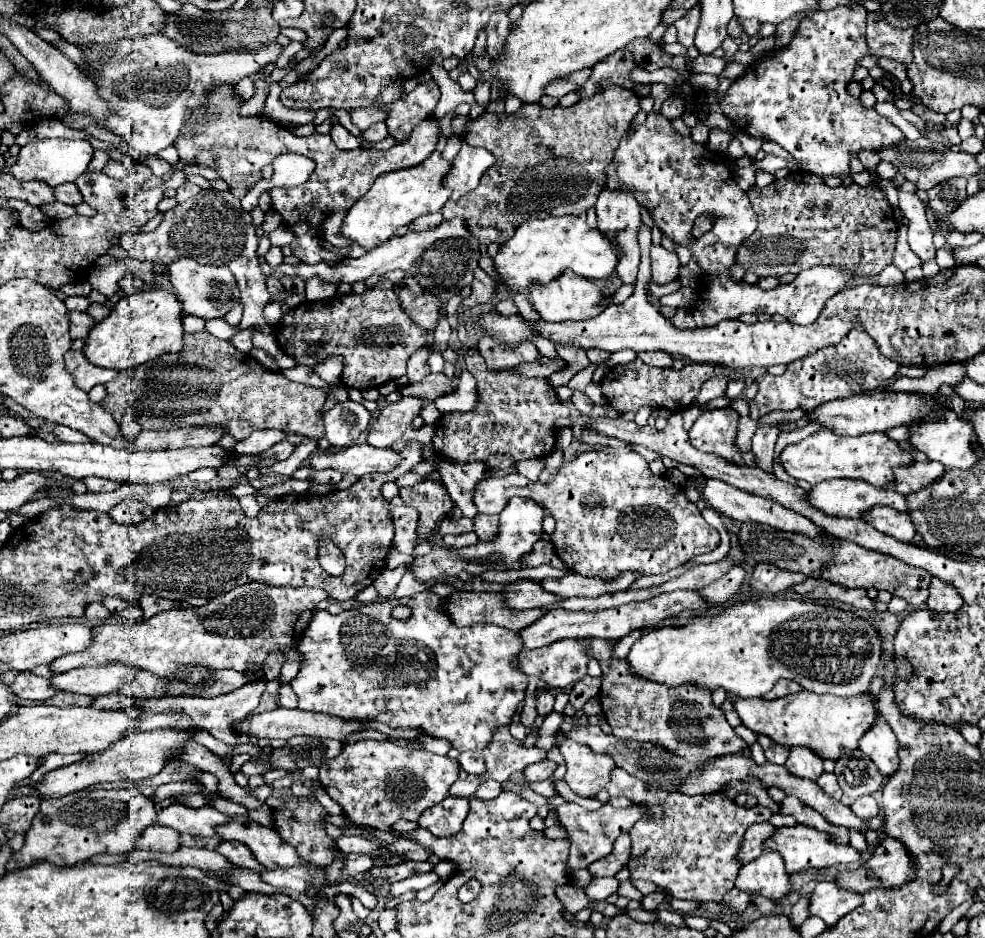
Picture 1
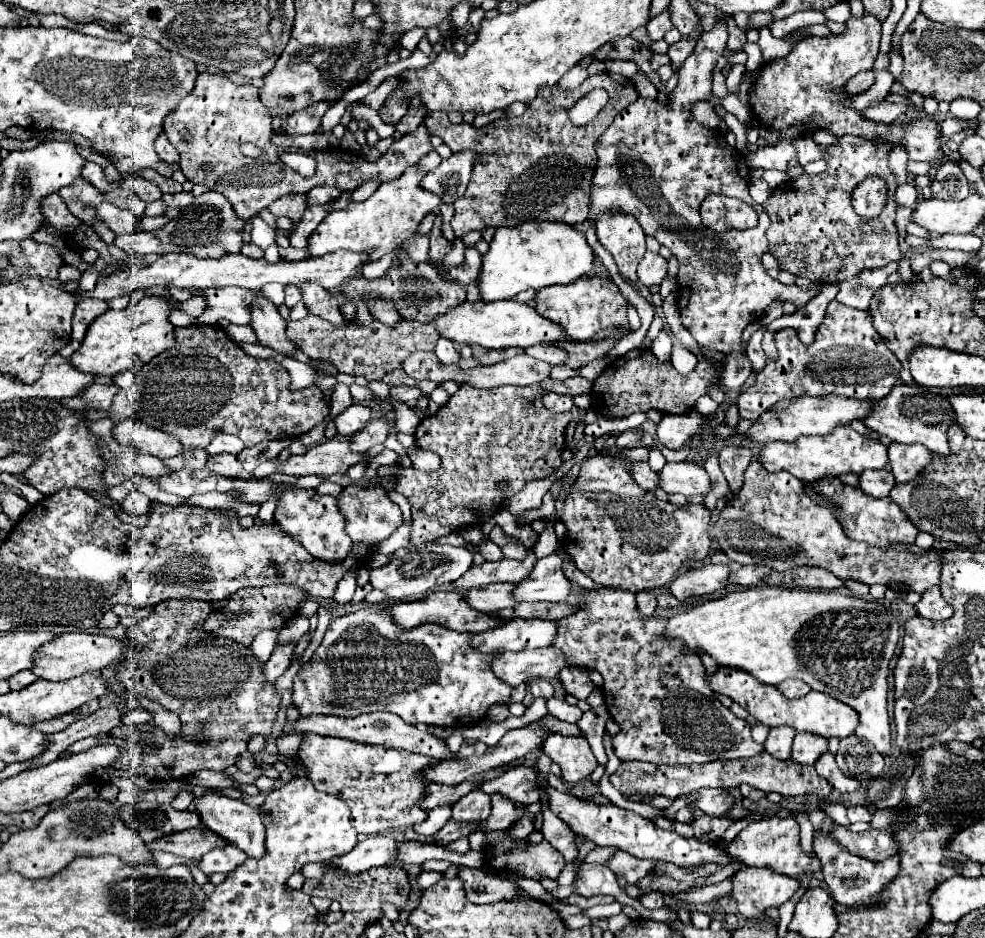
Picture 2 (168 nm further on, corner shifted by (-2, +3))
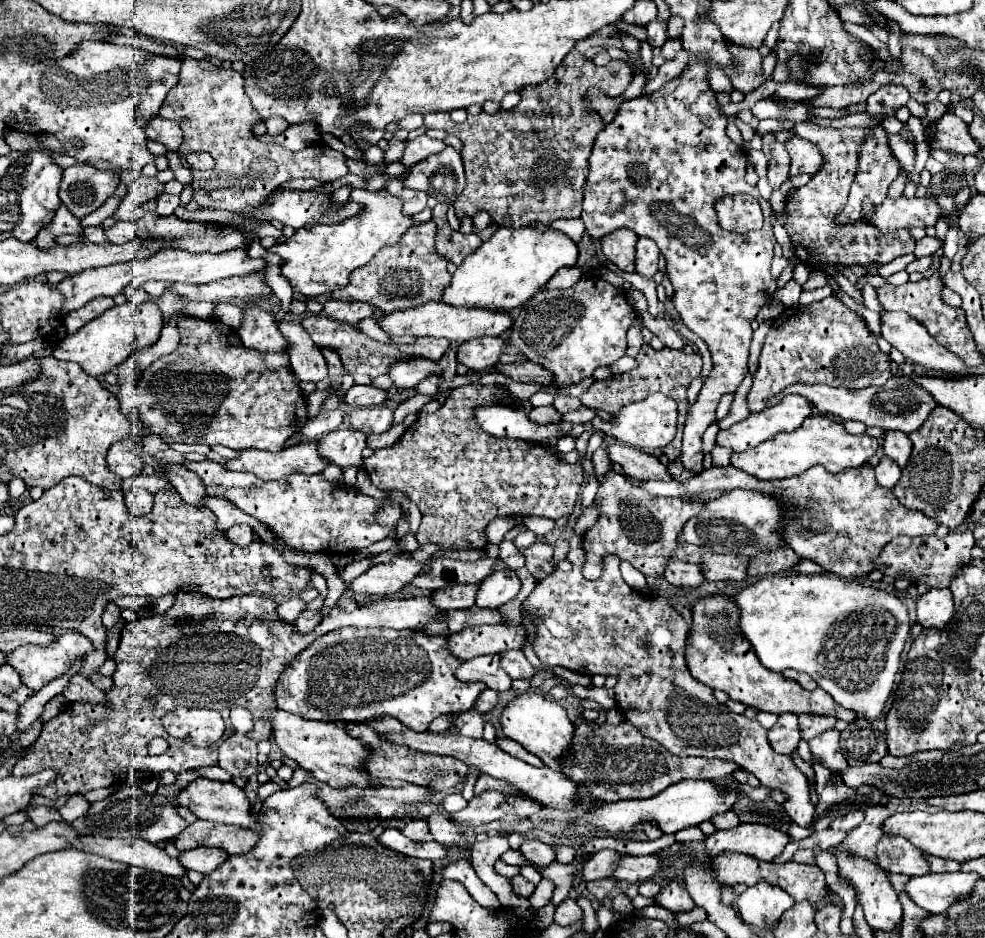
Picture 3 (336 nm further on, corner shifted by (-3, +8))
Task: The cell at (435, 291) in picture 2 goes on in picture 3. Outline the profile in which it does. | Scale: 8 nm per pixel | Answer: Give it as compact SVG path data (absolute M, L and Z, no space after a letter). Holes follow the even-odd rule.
M434 220L412 226L396 246L382 248L382 252L378 252L378 256L374 256L374 260L370 260L368 266L354 270L350 276L350 284L346 288L334 290L332 298L348 302L366 302L386 314L402 308L416 308L432 300L440 300L452 276L446 270L446 258L438 256L438 252L434 250L434 236Z

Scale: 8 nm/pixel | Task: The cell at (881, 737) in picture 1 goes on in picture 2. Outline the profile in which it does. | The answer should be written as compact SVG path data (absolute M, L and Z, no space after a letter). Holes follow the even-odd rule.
M751 587L727 593L721 599L705 601L667 621L665 637L681 639L683 647L697 653L705 651L719 667L741 669L765 685L779 685L787 677L805 681L813 691L827 693L847 703L859 713L857 737L869 741L881 755L891 751L891 723L887 713L887 671L899 643L899 621L879 601L857 599L843 593L805 591L783 587Z

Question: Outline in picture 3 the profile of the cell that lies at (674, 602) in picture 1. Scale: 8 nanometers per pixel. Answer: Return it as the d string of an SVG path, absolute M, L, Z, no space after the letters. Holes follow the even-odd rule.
M478 626L464 628L448 636L448 648L458 660L470 660L474 656L498 654L502 650L522 650L526 630L524 626Z

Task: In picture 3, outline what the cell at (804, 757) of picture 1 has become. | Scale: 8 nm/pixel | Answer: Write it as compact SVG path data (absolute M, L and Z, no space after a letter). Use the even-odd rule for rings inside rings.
M798 716L800 720L800 732L804 740L810 740L826 730L832 730L836 720L832 716Z

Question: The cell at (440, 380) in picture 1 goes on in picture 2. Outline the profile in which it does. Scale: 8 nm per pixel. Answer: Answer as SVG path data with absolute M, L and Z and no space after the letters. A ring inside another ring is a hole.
M409 385L391 387L391 399L403 401L403 403L411 403L413 405L421 395L423 395L423 391L419 387L409 387Z

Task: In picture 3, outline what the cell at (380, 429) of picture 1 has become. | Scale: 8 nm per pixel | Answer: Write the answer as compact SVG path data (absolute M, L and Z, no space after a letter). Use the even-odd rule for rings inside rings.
M338 428L318 442L318 452L330 460L330 464L336 464L340 468L354 466L360 468L362 462L362 450L366 448L366 434L354 428Z

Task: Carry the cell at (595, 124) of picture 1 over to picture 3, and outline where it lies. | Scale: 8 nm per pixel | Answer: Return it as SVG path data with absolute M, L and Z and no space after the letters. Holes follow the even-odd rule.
M574 50L564 56L550 80L544 80L538 88L522 88L520 102L514 108L490 116L490 124L476 128L476 136L464 142L466 188L454 202L458 218L486 210L492 220L506 228L524 228L534 220L580 218L588 158L594 136L604 126L596 110L580 98L586 84L580 78L568 80L566 76L610 76L610 92L624 92L634 72L624 60L596 66Z

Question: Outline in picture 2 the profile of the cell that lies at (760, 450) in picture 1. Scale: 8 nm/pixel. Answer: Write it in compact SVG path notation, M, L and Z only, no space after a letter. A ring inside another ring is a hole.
M757 459L751 461L751 465L745 471L745 481L739 491L737 501L729 503L717 521L711 525L711 539L717 541L717 547L735 563L739 565L769 565L773 571L793 571L803 565L807 567L821 567L829 569L839 579L853 579L867 585L881 583L891 589L903 589L923 593L931 585L939 585L939 571L941 561L935 553L929 555L913 555L907 551L893 551L893 549L877 549L873 545L857 543L849 537L845 537L845 531L841 529L841 523L837 517L825 509L815 505L805 493L803 483L795 479L791 473L769 473Z

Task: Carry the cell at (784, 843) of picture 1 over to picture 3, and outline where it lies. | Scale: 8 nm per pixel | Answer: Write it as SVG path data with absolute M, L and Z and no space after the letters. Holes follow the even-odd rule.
M740 824L730 830L718 830L708 836L706 854L710 858L720 856L722 852L738 852L752 856L756 860L770 862L778 856L784 846L790 842L790 836L782 834L780 830L764 824Z

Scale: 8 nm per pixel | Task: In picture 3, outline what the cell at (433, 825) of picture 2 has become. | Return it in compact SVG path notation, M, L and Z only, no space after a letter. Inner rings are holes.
M426 820L406 822L406 824L400 828L400 832L402 832L406 838L410 838L410 840L420 842L420 840L424 840L424 838L428 836L428 822L426 822Z

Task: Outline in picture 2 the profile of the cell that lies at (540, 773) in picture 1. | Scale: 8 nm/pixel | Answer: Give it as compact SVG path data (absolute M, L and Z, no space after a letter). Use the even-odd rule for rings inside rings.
M515 767L515 769L505 771L501 777L493 779L493 781L485 781L481 785L481 789L487 795L501 793L501 795L509 797L513 803L529 805L529 803L539 801L535 779L537 779L537 773L533 767Z

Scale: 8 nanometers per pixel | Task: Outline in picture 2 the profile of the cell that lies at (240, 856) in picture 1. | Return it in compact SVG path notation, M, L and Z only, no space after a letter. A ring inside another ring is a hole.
M225 845L221 849L211 849L209 853L203 855L201 859L201 871L205 875L211 873L231 873L233 869L237 869L241 863L245 863L245 853L241 853L241 849L237 849L235 845Z

